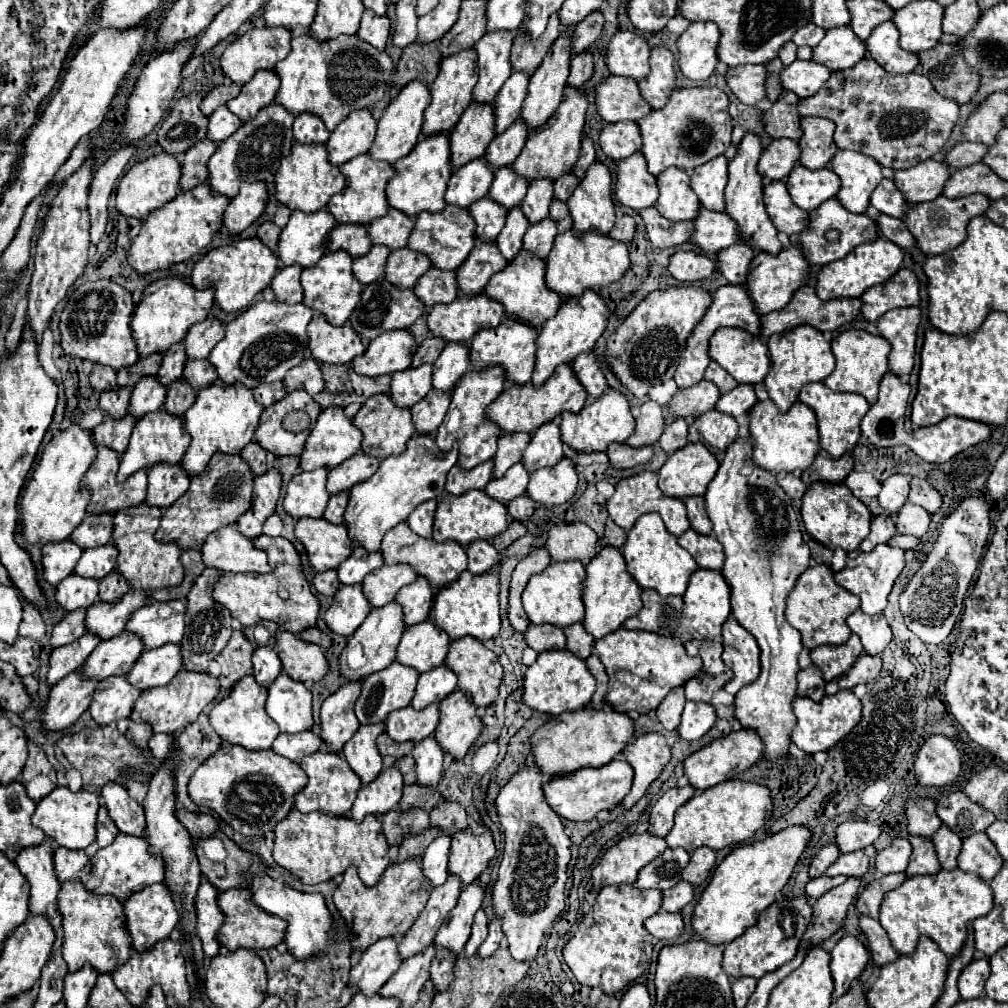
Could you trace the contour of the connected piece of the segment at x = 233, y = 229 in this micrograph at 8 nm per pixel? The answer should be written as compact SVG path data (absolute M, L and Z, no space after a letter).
M243 183L237 197L231 199L229 207L225 209L223 225L231 235L245 231L253 221L261 217L267 207L269 189L267 183Z

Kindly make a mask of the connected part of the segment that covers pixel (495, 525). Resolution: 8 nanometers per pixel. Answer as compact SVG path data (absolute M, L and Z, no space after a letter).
M467 491L467 495L461 495L455 499L455 495L445 495L435 513L435 525L433 525L433 539L435 541L459 541L461 545L467 545L475 539L493 539L495 535L503 533L509 525L509 513L505 503L499 503L497 499L491 499L485 491Z

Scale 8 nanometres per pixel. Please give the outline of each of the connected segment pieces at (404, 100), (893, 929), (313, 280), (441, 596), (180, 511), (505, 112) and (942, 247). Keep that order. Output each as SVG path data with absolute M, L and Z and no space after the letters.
M411 81L407 87L401 89L401 93L387 105L383 117L379 119L379 131L377 137L369 149L373 159L381 159L387 163L395 163L403 159L419 141L421 135L421 125L423 125L423 111L431 103L431 91L429 85L423 81Z
M961 869L945 871L937 875L911 877L901 887L893 889L881 905L881 925L889 933L889 939L899 955L915 953L915 947L923 935L933 939L947 957L959 955L963 943L967 941L967 921L985 917L993 909L993 895L989 883L973 873Z
M327 251L321 261L315 267L307 267L301 273L301 285L305 291L305 305L313 307L315 311L321 311L329 323L333 325L343 325L351 311L357 307L359 297L363 293L363 283L359 283L351 271L351 255L347 255L347 251Z
M501 563L491 567L491 571L485 571L483 575L471 575L469 571L463 571L463 575L459 575L459 579L451 583L451 587L443 587L443 591L435 593L435 603L429 617L447 631L451 641L465 635L487 641L499 633L499 571Z
M217 451L207 469L199 473L197 477L191 477L191 487L187 489L187 495L179 499L179 503L173 503L171 507L163 509L161 527L155 533L157 541L175 541L181 549L201 549L207 535L221 529L223 525L237 523L239 515L247 513L253 499L253 481L255 475L247 471L247 463L243 463L243 457L239 453L221 453Z
M513 71L507 83L501 87L499 95L495 97L495 115L497 115L495 131L497 133L503 133L519 117L527 95L527 87L529 87L529 75L519 71Z
M967 195L961 199L949 199L949 197L937 197L935 201L927 201L927 203L917 203L915 207L911 207L905 215L905 223L909 227L909 231L915 235L917 239L917 247L925 253L925 255L941 255L947 253L951 249L955 249L955 243L963 243L963 239L967 239L967 225L973 217L985 215L987 207L991 205L991 201L981 195Z

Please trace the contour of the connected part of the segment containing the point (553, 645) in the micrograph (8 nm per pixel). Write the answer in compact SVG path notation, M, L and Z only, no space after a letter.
M529 625L523 637L529 643L529 647L535 649L537 653L549 649L565 649L567 645L567 637L563 635L563 629L551 625Z

